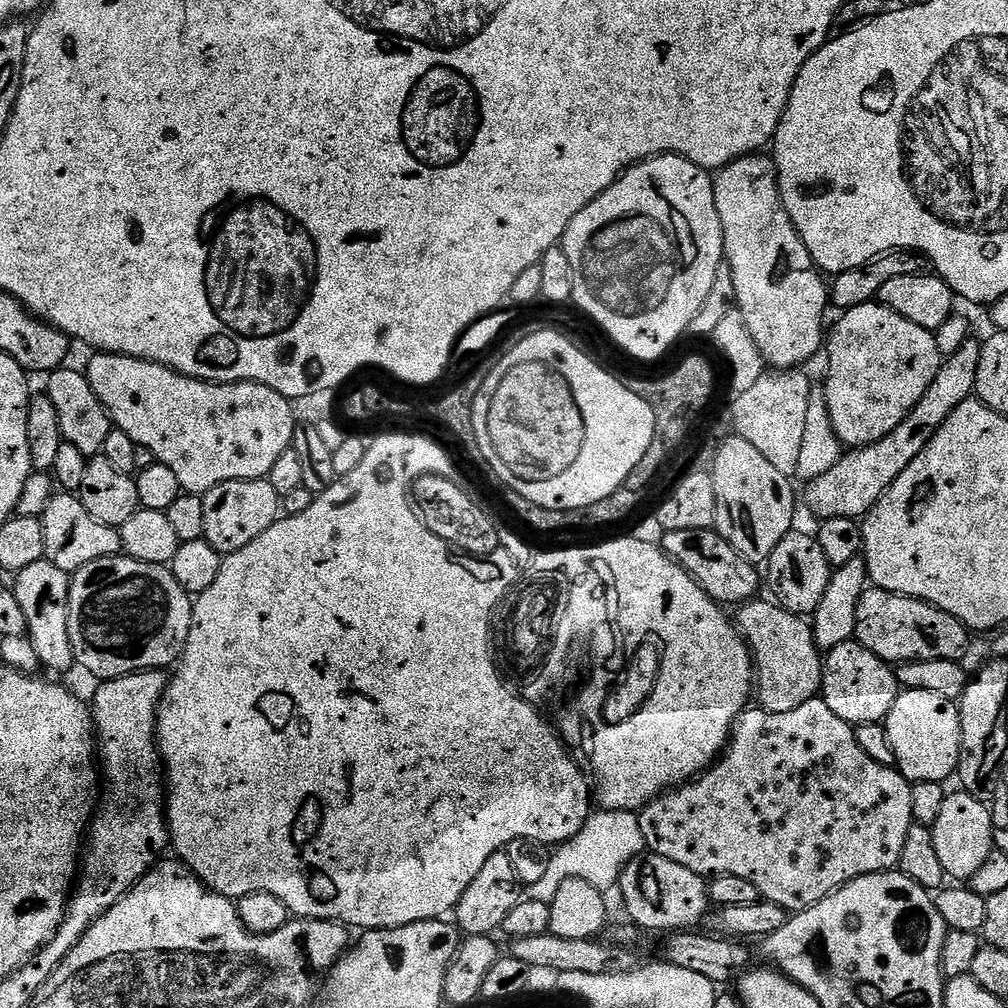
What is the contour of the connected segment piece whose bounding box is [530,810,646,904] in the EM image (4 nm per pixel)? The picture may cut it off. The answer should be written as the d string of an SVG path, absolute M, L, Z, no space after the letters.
M595 811L589 815L586 826L582 826L582 830L574 834L574 838L552 852L545 877L530 886L530 899L551 904L554 894L558 894L558 889L562 887L562 882L570 878L590 882L590 886L601 890L615 889L626 866L630 866L634 858L645 855L645 852L642 826L637 813Z

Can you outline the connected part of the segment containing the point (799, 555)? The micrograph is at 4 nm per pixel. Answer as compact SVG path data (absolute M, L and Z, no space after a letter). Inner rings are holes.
M793 530L778 542L766 561L766 582L770 584L773 599L796 616L811 617L818 610L818 602L826 594L826 586L830 586L830 578L834 567L822 552L817 537L810 531Z

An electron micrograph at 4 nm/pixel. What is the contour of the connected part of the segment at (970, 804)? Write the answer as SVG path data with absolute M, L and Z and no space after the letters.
M968 792L944 797L942 810L938 813L938 822L932 824L931 830L945 877L952 879L953 876L956 879L953 881L968 882L974 874L978 874L978 870L982 870L982 862L986 862L986 858L990 858L994 851L992 814L993 809L989 805Z

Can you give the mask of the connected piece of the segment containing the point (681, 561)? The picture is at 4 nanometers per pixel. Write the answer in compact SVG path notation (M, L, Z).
M707 528L706 530L670 530L663 533L662 547L664 553L671 558L682 570L686 570L710 594L710 598L721 606L736 604L743 606L749 600L757 599L761 595L762 572L755 563L747 560L730 542L720 537L720 533Z

